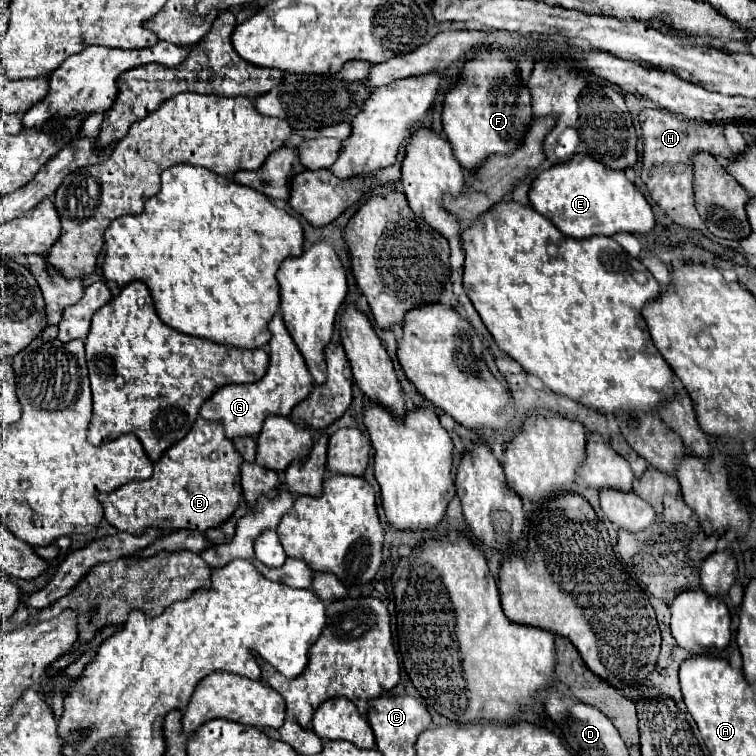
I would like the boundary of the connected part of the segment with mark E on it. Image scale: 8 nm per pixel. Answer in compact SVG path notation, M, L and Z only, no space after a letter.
M576 154L570 162L564 162L564 164L558 164L558 166L552 166L552 168L540 172L534 178L534 182L530 184L528 196L530 196L530 206L538 214L548 218L562 234L576 238L576 240L584 240L584 238L592 238L592 236L614 236L620 232L648 234L654 228L654 214L652 214L650 204L634 188L634 184L628 182L624 172L610 170L608 166L602 166L600 162L594 162L592 158L582 158L580 154Z

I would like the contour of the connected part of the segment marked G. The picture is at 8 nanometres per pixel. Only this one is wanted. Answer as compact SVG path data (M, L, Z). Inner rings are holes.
M274 314L268 322L268 328L272 332L270 346L270 366L262 380L252 384L226 384L222 386L212 398L208 398L200 410L200 416L212 422L218 422L228 438L234 436L258 436L262 422L268 414L282 414L288 416L290 410L306 398L306 392L310 392L312 376L304 364L304 358L300 358L300 350L296 348L292 336L288 334L284 320L280 314Z

